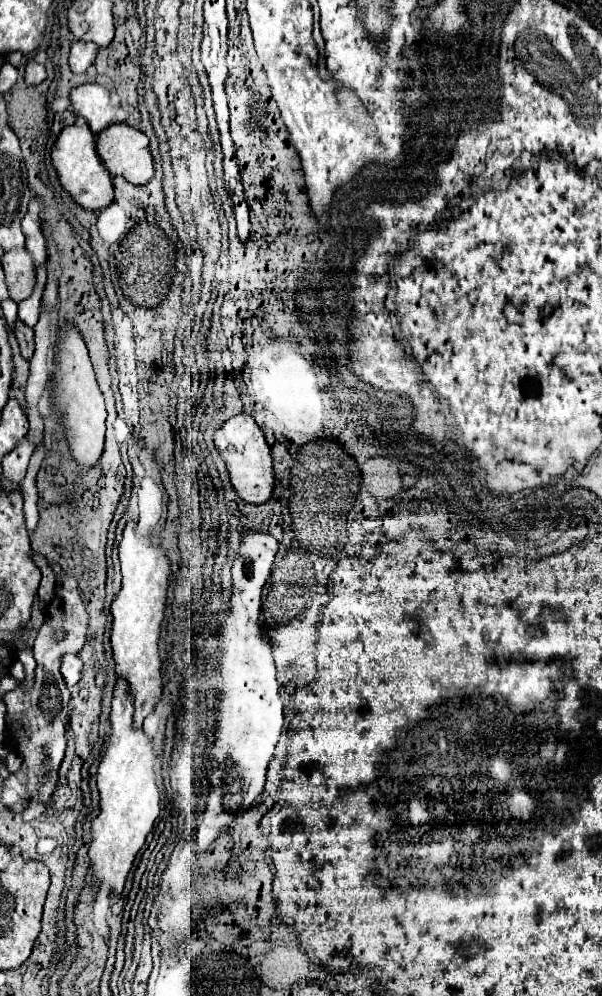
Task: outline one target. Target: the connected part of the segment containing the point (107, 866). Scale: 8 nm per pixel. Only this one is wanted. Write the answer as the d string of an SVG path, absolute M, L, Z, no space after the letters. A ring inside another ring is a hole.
M121 676L115 684L115 696L111 704L113 736L97 770L101 812L93 820L91 826L93 840L89 846L93 876L95 880L99 880L99 884L107 882L113 894L121 894L125 878L133 866L133 860L141 846L145 844L147 834L151 832L161 812L161 790L155 774L157 754L155 748L147 744L145 730L133 726L133 712L135 706L131 700L131 688L127 688L127 680L123 680Z

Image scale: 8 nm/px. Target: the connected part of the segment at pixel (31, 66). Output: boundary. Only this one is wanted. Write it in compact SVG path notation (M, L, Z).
M29 60L27 68L25 68L25 82L29 86L35 86L35 84L41 84L45 78L47 78L45 66L39 64L39 62L35 62L35 60Z

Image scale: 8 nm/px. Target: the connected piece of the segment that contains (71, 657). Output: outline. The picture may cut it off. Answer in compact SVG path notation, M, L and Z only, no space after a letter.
M65 654L63 660L61 660L61 674L67 682L67 686L75 686L79 676L81 676L81 670L83 670L83 662L79 660L77 654Z

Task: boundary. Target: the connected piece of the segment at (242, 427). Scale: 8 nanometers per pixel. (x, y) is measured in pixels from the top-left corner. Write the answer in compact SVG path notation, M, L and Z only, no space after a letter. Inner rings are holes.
M241 414L235 418L229 418L217 432L215 432L215 446L225 460L229 468L229 478L235 488L235 492L251 504L265 504L273 496L275 488L275 470L273 470L273 458L271 448L265 442L263 430L257 426L257 422L249 414Z

